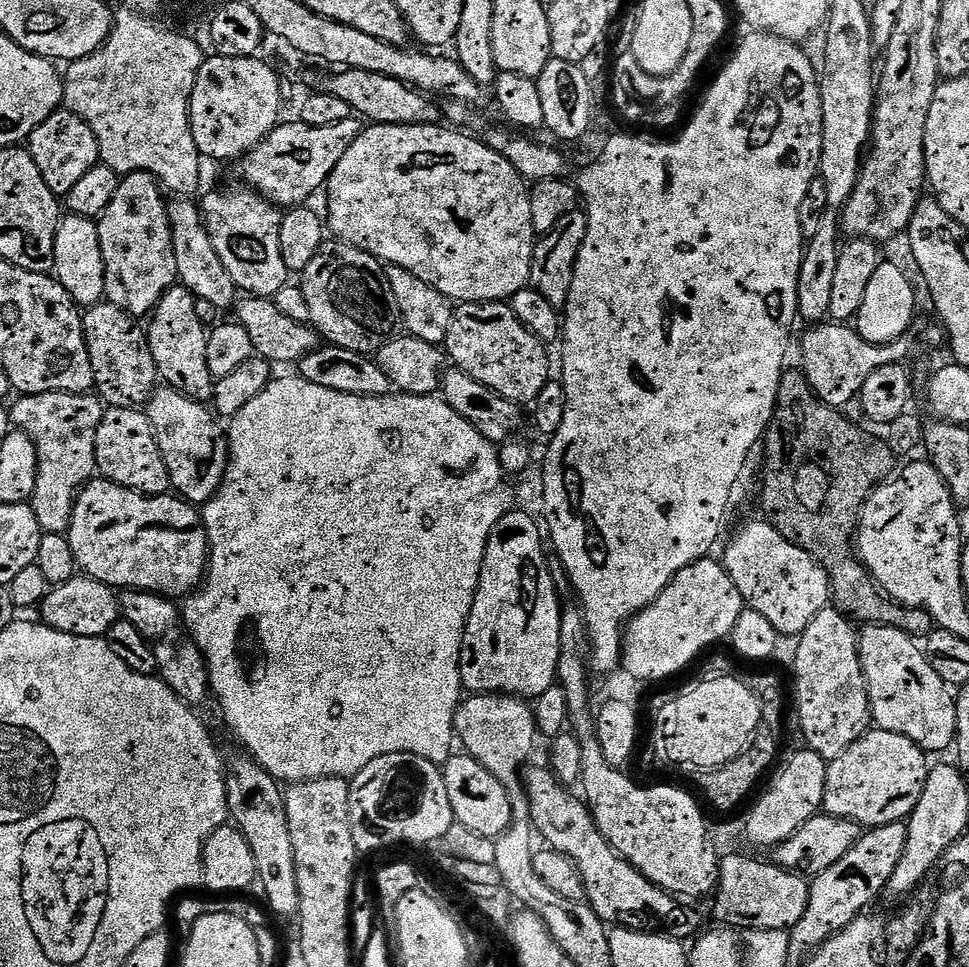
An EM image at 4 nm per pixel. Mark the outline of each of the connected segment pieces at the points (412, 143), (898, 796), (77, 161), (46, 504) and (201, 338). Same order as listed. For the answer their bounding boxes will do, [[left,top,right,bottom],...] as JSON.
[[326,124,538,304],[823,730,929,828],[30,110,100,198],[10,392,106,535],[146,286,214,402]]

